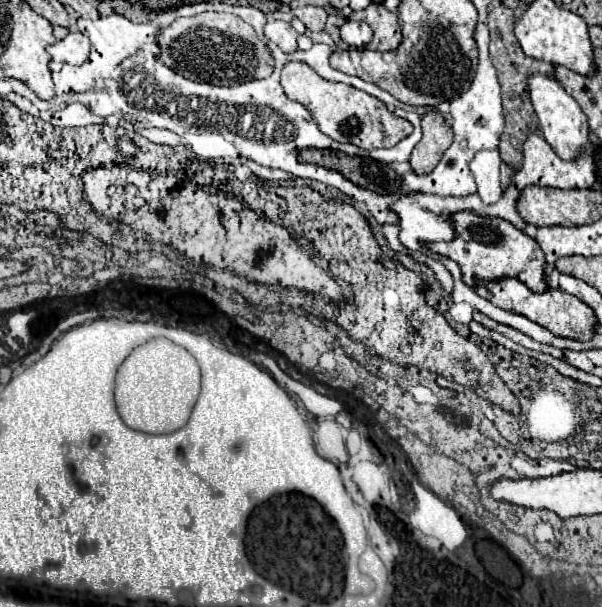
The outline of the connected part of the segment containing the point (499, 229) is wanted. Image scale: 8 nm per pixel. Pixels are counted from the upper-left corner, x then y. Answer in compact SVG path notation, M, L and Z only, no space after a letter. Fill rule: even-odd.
M455 213L455 239L449 243L429 243L425 245L433 253L445 255L459 263L463 271L463 281L469 287L475 287L481 281L495 281L503 277L515 277L525 283L531 291L543 293L549 289L545 281L545 253L535 239L527 237L523 231L515 229L509 221L497 217L479 217L475 213Z

